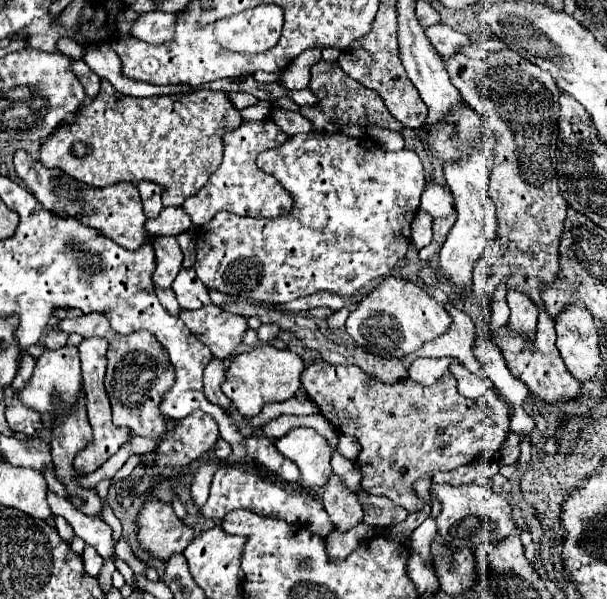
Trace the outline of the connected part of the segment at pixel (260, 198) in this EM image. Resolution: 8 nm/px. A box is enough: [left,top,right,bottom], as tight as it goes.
[184,121,292,227]

